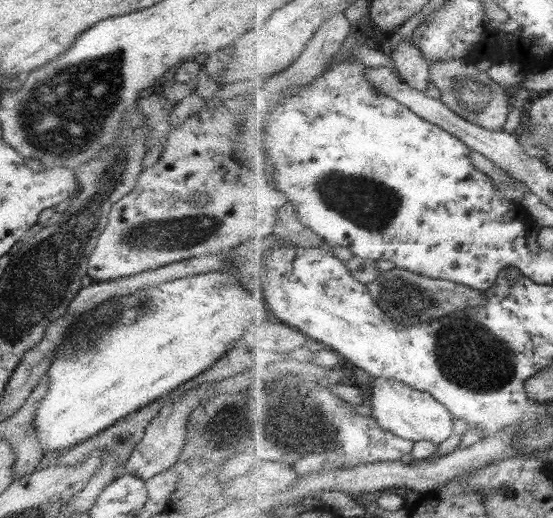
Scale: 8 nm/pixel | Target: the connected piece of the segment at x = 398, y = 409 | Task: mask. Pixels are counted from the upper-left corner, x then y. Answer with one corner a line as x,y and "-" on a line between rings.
374,377
372,401
372,416
377,418
385,430
393,431
403,438
421,442
430,440
438,445
449,440
455,434
456,418
449,408
435,396
413,389
413,386
399,379

